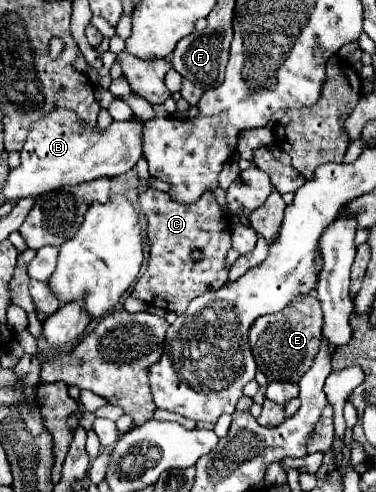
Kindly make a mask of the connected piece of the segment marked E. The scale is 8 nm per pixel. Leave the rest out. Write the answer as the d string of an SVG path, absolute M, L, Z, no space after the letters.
M302 296L300 300L288 304L282 312L258 318L250 328L250 346L258 370L262 370L268 380L296 384L314 362L314 356L320 348L320 334L322 334L322 310L318 298L314 296Z

